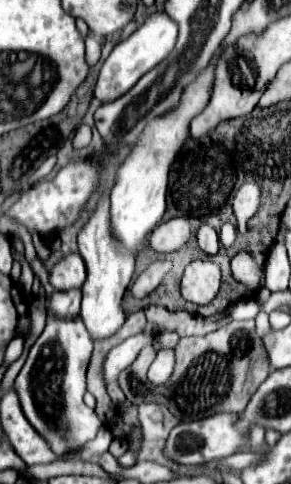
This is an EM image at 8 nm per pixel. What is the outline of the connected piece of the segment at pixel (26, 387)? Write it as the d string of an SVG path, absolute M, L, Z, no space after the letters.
M46 309L46 327L40 333L40 337L36 339L36 343L32 345L28 359L26 359L20 375L16 377L16 393L18 393L26 419L48 441L48 445L52 447L52 451L56 455L64 455L68 451L80 449L86 441L94 439L98 433L98 415L94 413L94 409L86 407L86 403L82 399L86 393L86 367L90 361L90 353L92 353L92 339L88 335L88 329L84 327L82 319L80 317L58 319L58 317L50 315Z

